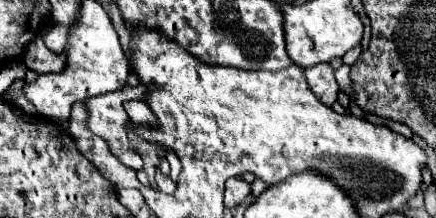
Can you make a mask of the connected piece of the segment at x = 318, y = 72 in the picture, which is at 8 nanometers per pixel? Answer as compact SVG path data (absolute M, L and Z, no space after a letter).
M319 64L319 66L311 66L311 70L305 70L307 82L311 86L311 90L315 92L315 96L327 104L333 106L339 94L339 86L337 80L333 76L333 68L329 64Z

